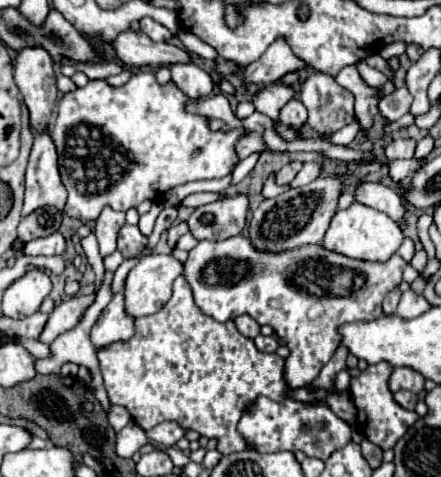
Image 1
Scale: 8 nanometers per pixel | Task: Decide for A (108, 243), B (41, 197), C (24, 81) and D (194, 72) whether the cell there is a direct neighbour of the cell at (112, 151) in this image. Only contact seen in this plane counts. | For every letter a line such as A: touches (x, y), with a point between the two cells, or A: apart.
A: touches (111, 207)
B: touches (58, 168)
C: touches (53, 115)
D: touches (180, 89)

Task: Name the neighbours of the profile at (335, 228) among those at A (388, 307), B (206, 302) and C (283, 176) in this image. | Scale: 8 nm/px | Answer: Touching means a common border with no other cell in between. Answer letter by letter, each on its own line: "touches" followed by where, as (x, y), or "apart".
A: apart
B: touches (354, 257)
C: apart

